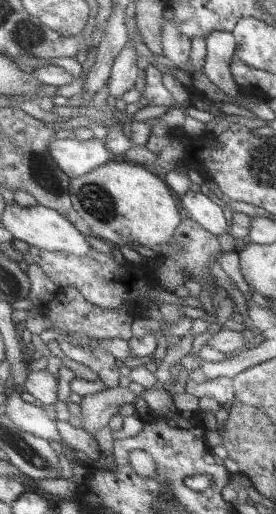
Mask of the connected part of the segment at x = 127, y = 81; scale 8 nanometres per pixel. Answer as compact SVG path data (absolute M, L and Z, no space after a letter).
M128 39L123 50L113 61L106 86L109 89L109 96L114 97L120 103L123 95L134 88L137 75L141 73L137 67L137 59L139 59L139 55Z

